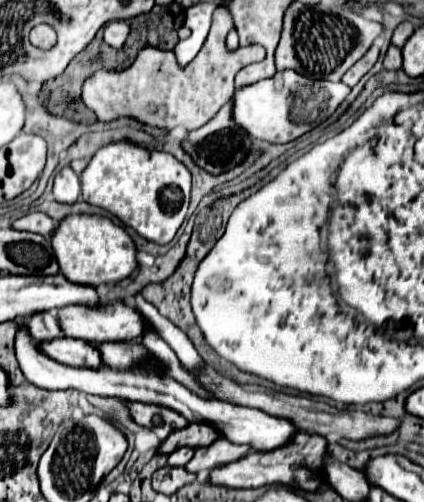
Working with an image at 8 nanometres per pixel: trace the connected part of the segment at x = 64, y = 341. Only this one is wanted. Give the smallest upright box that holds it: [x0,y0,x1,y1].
[41,338,101,368]

